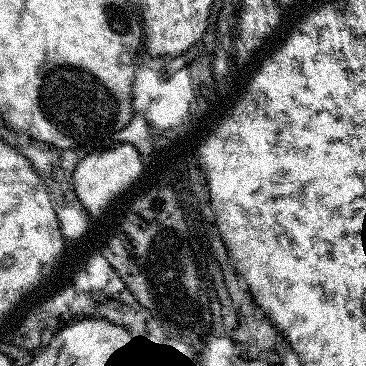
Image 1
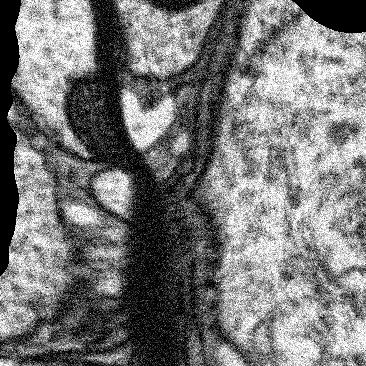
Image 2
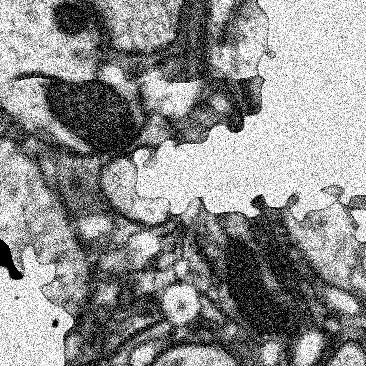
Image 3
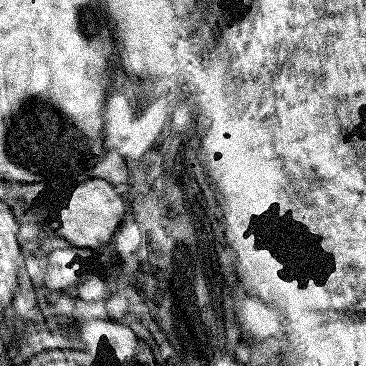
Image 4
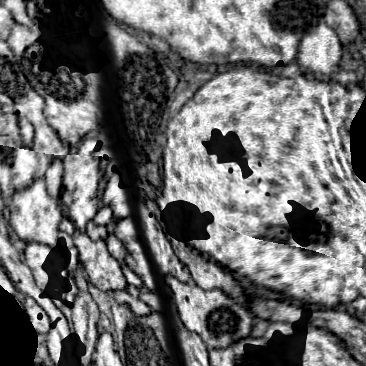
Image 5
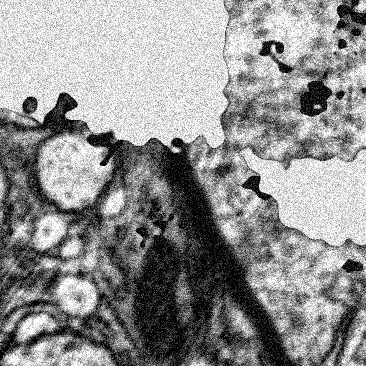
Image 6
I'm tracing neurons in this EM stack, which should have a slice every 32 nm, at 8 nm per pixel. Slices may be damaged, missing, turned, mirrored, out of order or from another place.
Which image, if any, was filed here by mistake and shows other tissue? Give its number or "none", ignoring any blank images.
5

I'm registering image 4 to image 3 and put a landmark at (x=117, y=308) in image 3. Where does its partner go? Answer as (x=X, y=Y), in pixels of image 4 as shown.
(x=32, y=320)

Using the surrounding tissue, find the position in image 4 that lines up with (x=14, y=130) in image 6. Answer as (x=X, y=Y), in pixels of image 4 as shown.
(x=17, y=186)

